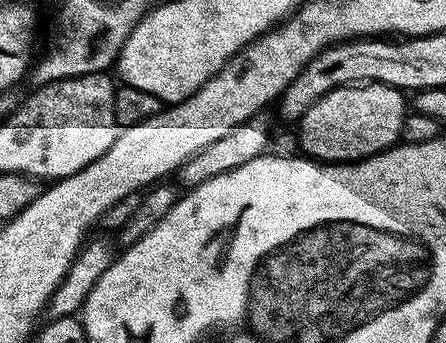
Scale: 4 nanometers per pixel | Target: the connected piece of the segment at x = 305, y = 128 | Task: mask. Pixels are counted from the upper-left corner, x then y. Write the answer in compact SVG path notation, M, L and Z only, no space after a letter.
M361 83L330 91L298 122L299 148L321 163L355 163L391 149L401 140L405 94L389 85Z

